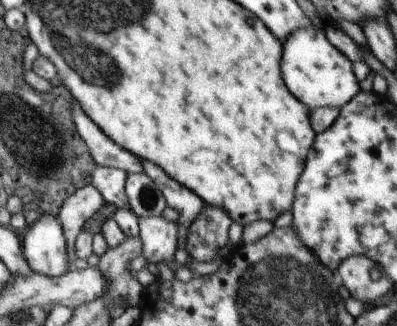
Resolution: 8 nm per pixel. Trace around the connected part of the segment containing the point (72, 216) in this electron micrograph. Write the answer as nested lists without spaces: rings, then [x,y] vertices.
[[[93,184],[79,189],[72,197],[64,201],[58,217],[70,247],[70,261],[73,267],[74,261],[79,258],[76,253],[76,243],[81,230],[106,205],[106,202],[105,195]]]

